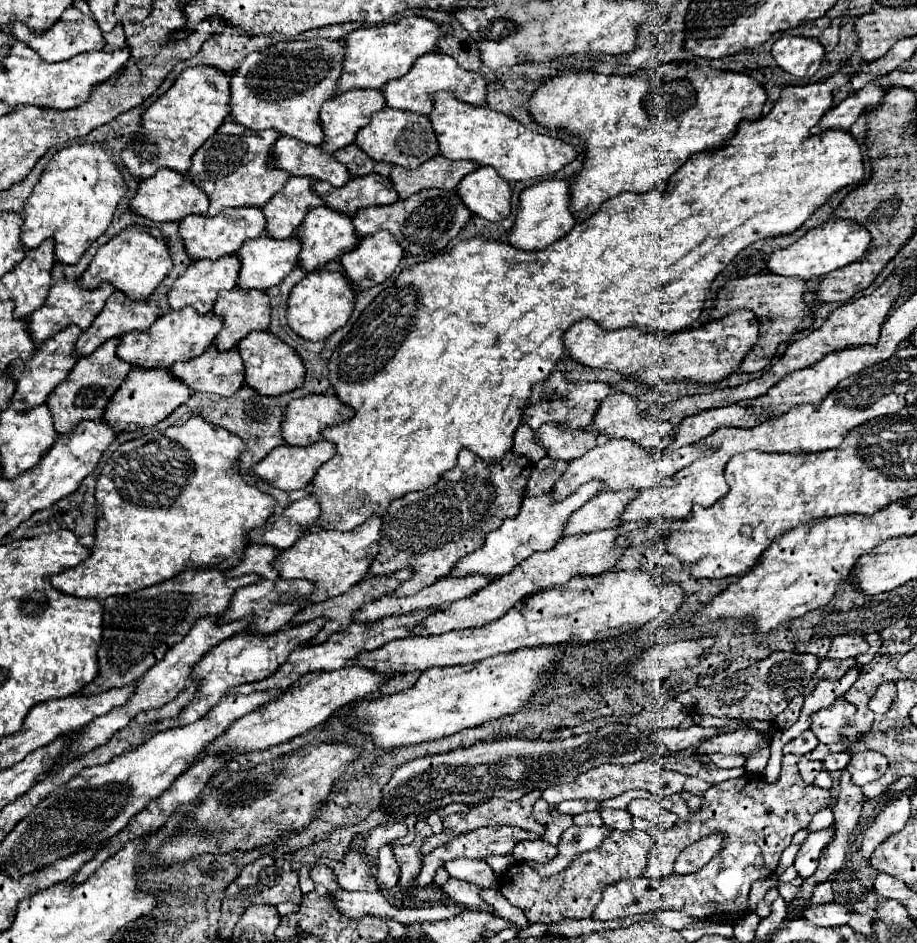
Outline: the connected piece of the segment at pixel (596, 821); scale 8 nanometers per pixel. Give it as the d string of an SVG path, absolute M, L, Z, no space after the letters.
M598 811L576 815L574 821L576 821L576 825L602 825L602 819L600 819L600 813Z

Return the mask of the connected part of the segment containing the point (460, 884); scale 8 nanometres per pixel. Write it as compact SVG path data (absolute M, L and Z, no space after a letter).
M450 879L442 891L456 903L468 907L468 909L480 909L480 911L486 911L486 913L492 913L494 915L494 909L482 901L480 897L480 891L482 887L474 885L474 883L468 883L468 881L462 881L462 879Z

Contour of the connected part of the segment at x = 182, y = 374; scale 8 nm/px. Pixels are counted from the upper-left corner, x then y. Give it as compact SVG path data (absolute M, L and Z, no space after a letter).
M208 347L200 357L174 363L170 373L192 391L216 393L222 397L234 395L244 385L244 363L236 349L218 351L216 347Z

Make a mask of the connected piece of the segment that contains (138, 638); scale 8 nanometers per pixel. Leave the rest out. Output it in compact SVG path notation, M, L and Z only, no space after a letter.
M196 569L180 573L158 585L134 591L130 595L108 597L102 601L102 643L98 649L98 675L76 695L104 693L114 687L136 683L154 663L164 659L164 653L182 641L194 621L208 615L222 615L230 605L236 589L260 581L258 575L242 575L226 579L216 569Z

